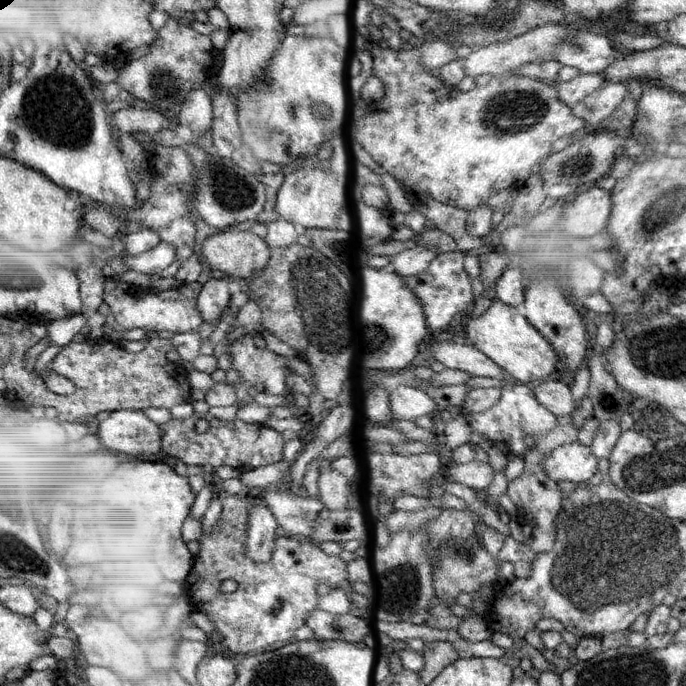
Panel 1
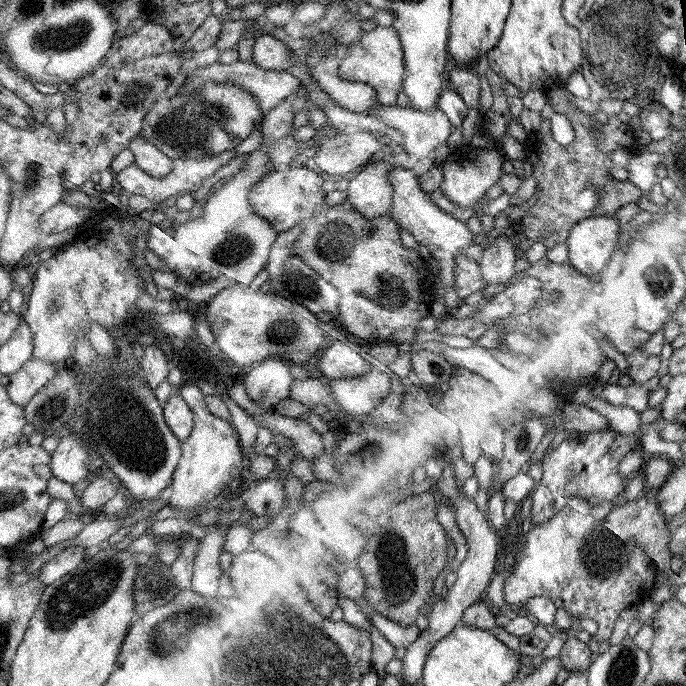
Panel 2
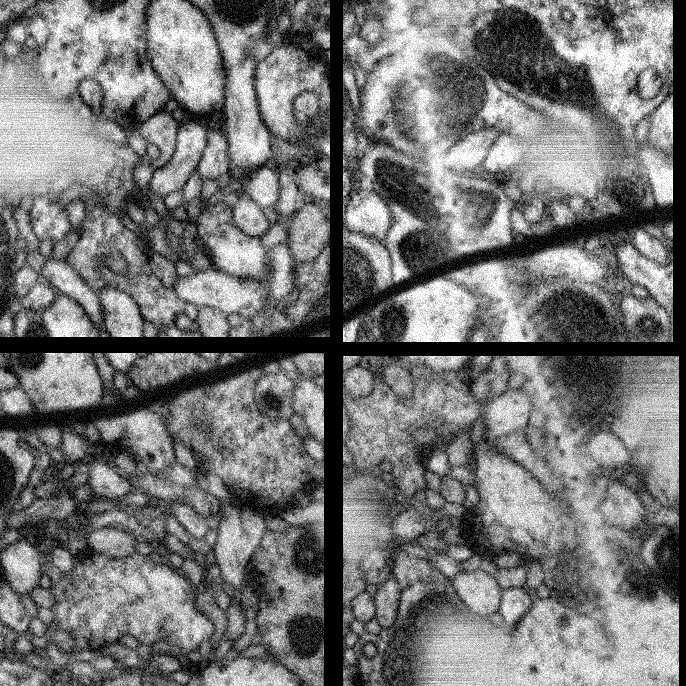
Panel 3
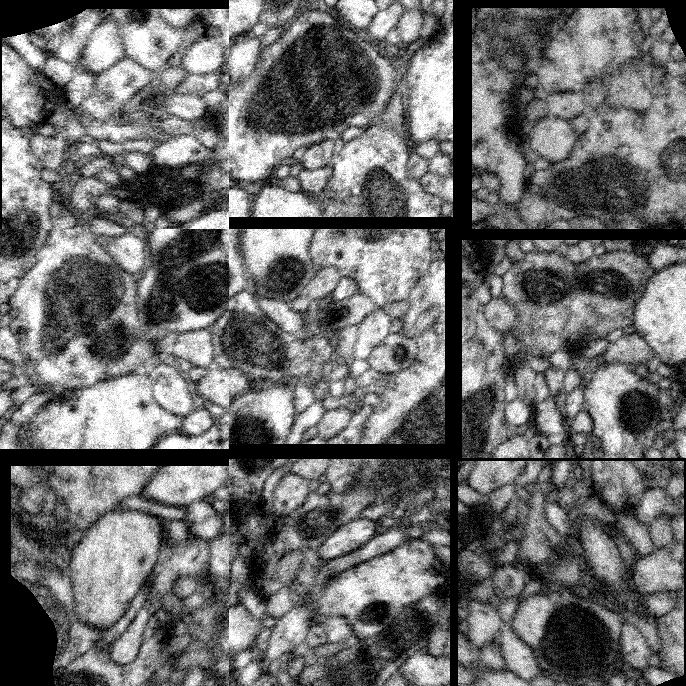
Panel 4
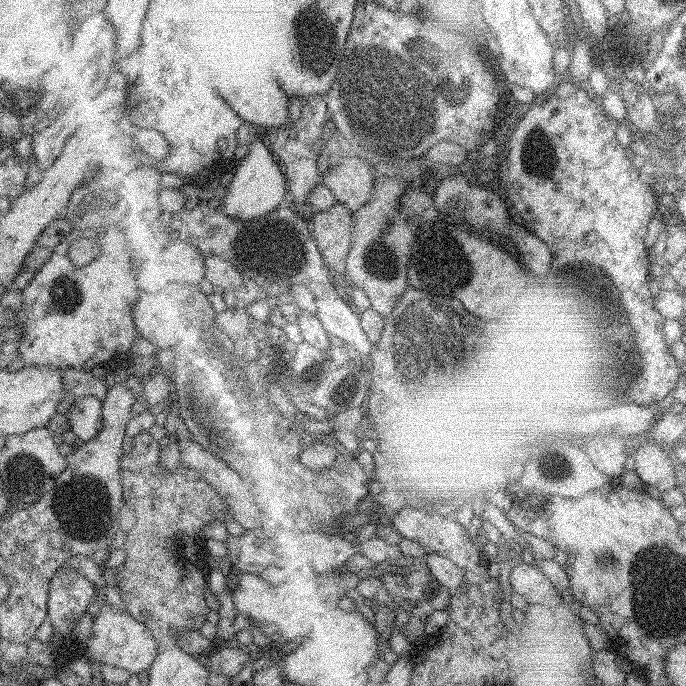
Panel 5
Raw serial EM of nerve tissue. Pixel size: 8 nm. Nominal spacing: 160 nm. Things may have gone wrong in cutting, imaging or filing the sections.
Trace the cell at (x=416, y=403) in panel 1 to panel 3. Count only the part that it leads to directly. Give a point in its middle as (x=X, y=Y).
(x=311, y=402)

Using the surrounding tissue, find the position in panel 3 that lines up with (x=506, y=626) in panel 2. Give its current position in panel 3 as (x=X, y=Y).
(x=192, y=666)

